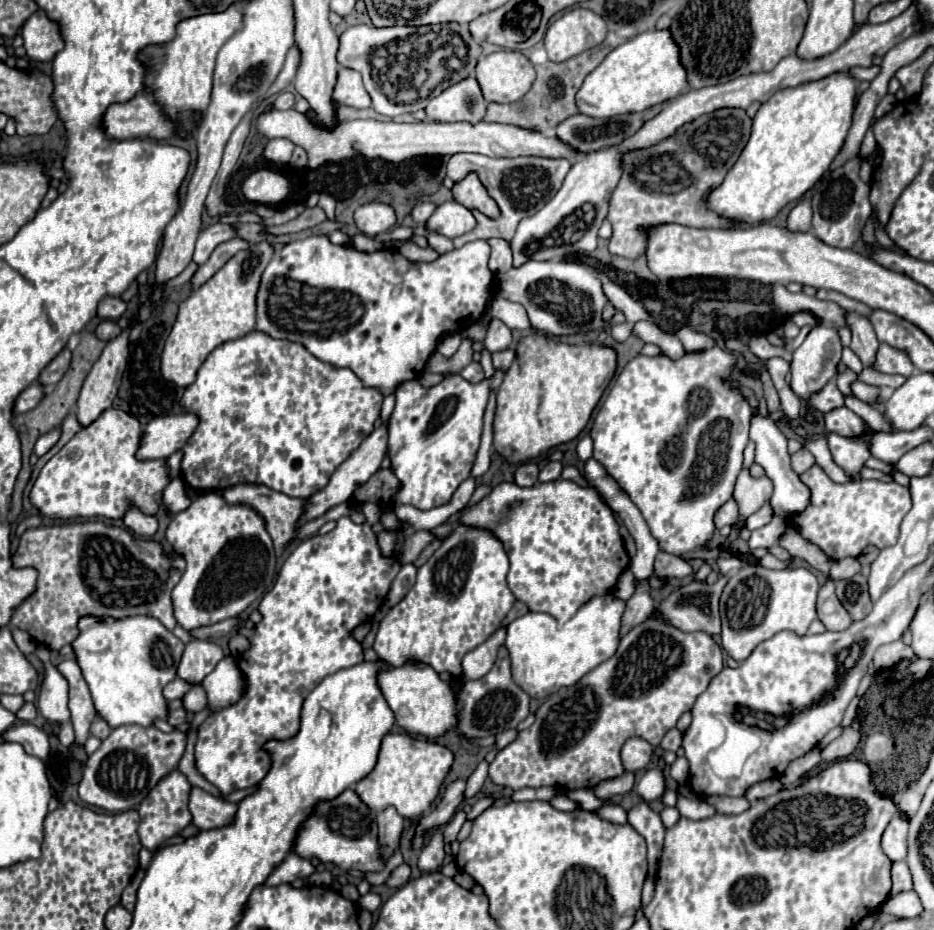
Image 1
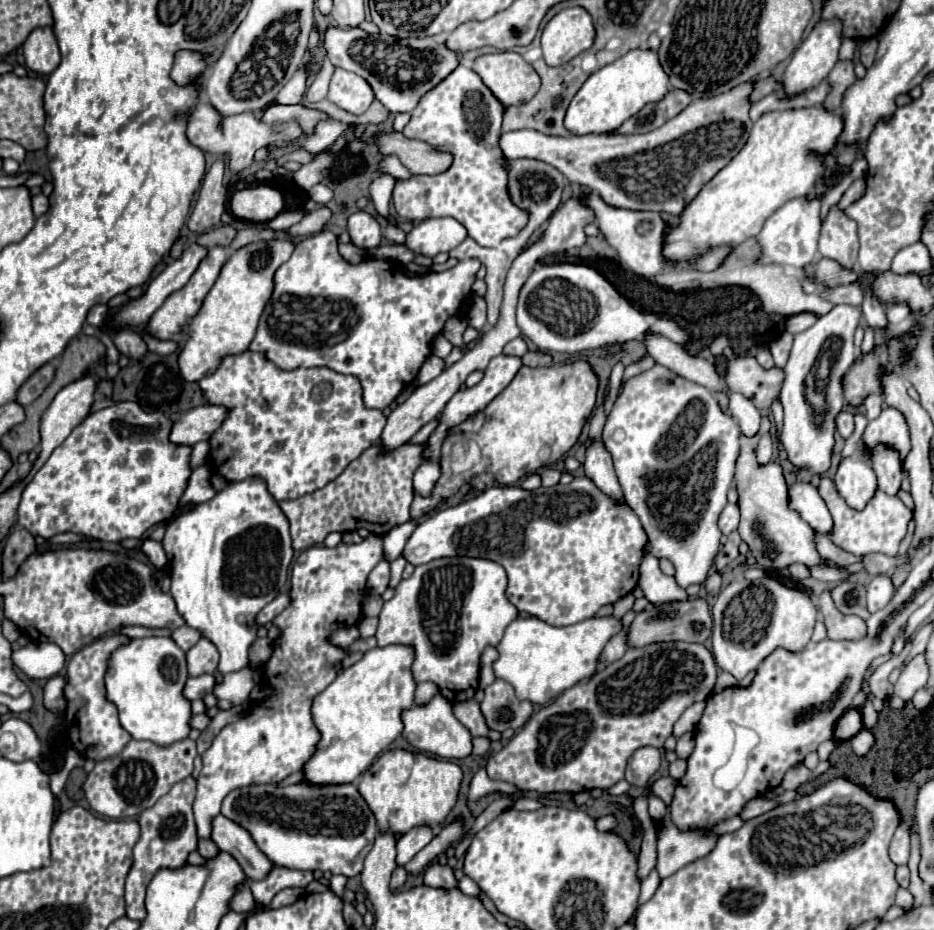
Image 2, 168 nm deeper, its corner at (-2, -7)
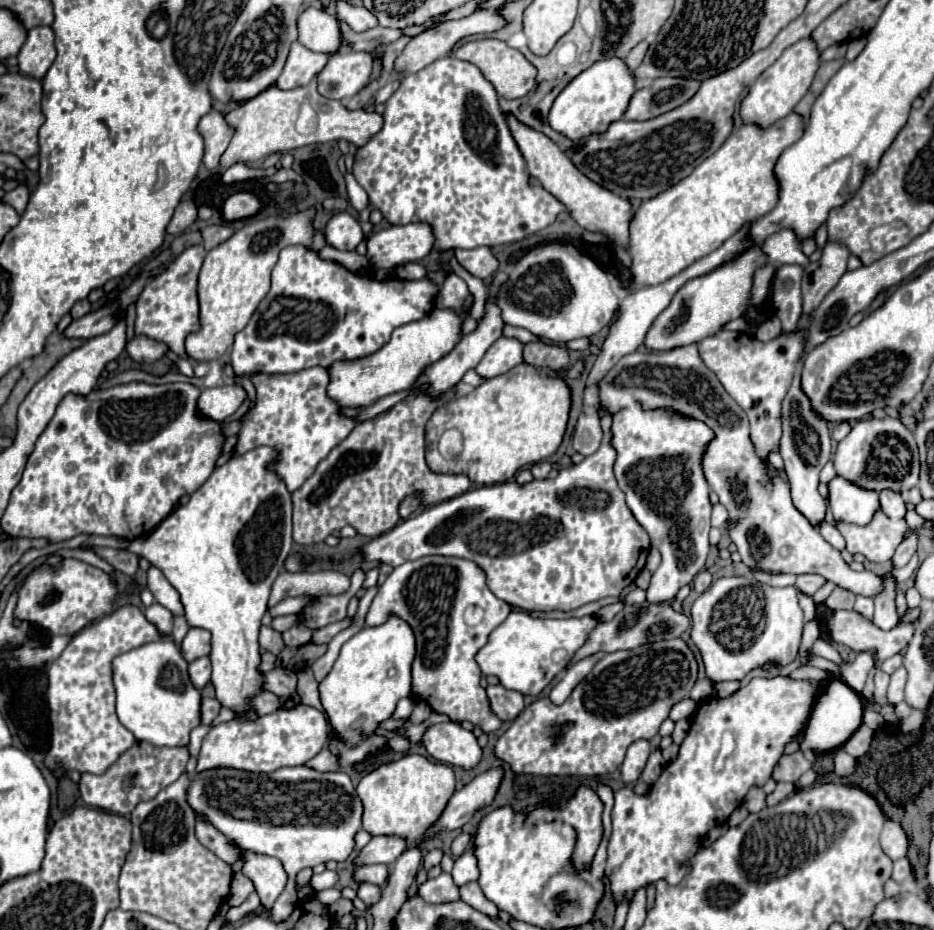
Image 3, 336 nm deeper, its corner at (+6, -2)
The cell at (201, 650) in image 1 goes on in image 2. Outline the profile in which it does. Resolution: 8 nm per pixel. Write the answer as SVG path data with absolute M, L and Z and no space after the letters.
M201 637L189 651L187 651L187 665L189 665L189 675L197 677L203 673L213 673L217 669L217 659L219 651L213 647L213 643L205 637Z

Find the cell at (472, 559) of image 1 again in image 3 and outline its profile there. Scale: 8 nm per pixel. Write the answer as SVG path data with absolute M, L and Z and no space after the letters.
M425 556L415 562L405 562L397 566L389 578L381 584L377 596L373 598L369 612L365 616L365 626L381 626L391 616L405 620L417 640L417 656L413 660L413 696L423 698L435 712L449 714L453 722L469 720L475 726L481 726L483 732L495 732L501 726L501 720L489 710L487 694L479 686L481 670L475 662L477 650L485 646L489 634L513 612L511 604L493 596L485 582L485 570L475 562L463 558L445 558L445 556Z

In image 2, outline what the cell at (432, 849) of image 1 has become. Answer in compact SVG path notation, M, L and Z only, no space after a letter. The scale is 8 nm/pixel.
M439 863L429 865L423 873L423 879L425 879L425 885L435 887L435 889L449 891L449 889L457 887L457 879L453 875L453 869L447 865L439 865Z

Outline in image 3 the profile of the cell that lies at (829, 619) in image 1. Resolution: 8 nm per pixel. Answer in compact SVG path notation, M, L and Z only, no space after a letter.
M835 610L827 620L831 644L845 644L857 652L871 650L879 662L901 652L913 638L915 624L897 624L893 630L881 630L857 612Z

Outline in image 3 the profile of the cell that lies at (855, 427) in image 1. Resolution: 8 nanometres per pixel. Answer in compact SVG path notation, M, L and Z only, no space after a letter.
M881 490L879 492L879 502L881 502L881 510L897 520L897 518L903 518L905 516L905 502L901 498L901 494L893 492L893 490Z

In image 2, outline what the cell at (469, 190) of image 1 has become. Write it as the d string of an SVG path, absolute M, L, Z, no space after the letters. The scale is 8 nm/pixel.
M459 65L451 71L439 85L427 91L419 105L411 111L411 119L403 129L403 135L409 139L421 139L439 151L447 151L453 155L453 163L447 171L439 175L411 175L409 179L397 179L393 187L393 207L401 219L407 221L425 221L429 217L453 217L465 229L467 235L477 241L481 247L497 247L503 239L515 237L529 221L529 211L513 205L507 185L507 159L499 147L501 137L501 119L505 107L499 99L489 91L489 87L481 81L481 77Z

